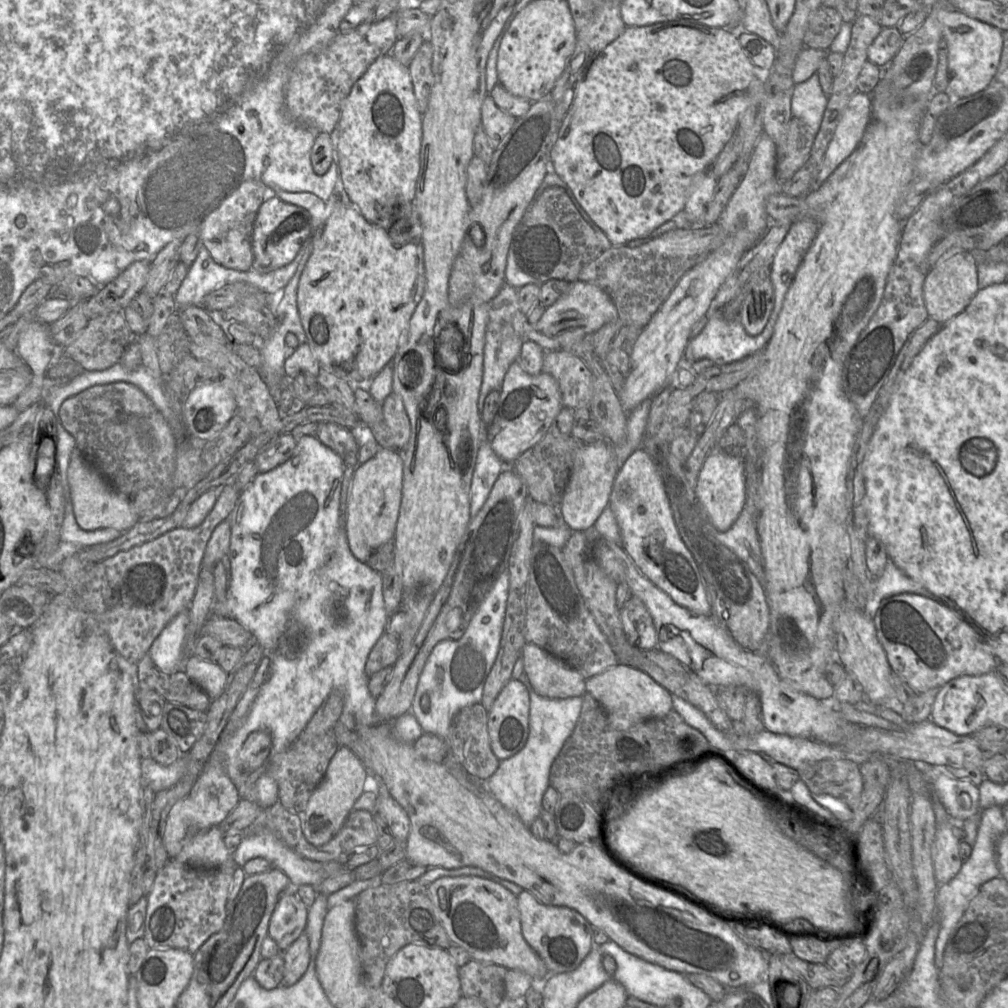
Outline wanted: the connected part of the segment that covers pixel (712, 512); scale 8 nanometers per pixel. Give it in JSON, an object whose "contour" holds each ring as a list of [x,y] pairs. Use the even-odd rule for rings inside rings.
{"contour":[[[715,447],[707,456],[696,481],[696,496],[711,524],[720,532],[731,528],[745,504],[745,465],[741,456]]]}

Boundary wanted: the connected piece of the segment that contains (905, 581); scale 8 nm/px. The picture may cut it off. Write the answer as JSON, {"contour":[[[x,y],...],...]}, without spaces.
{"contour":[[[890,558],[883,573],[872,579],[871,599],[866,603],[865,609],[871,617],[874,617],[880,601],[890,596],[903,593],[930,595],[922,584],[908,576]]]}

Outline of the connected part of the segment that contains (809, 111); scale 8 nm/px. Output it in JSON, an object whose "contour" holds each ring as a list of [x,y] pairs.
{"contour":[[[815,72],[806,81],[794,84],[791,98],[792,117],[805,122],[812,133],[817,134],[827,102],[828,96],[823,92],[818,73]]]}

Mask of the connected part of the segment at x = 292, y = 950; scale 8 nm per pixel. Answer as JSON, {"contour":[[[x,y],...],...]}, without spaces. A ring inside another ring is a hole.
{"contour":[[[303,932],[285,951],[284,978],[281,985],[290,987],[296,984],[307,971],[310,962],[309,938]]]}

